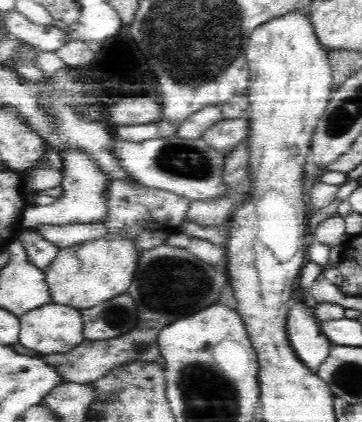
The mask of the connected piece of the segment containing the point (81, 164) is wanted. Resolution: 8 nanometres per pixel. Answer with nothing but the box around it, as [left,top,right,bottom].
[20,142,116,229]

